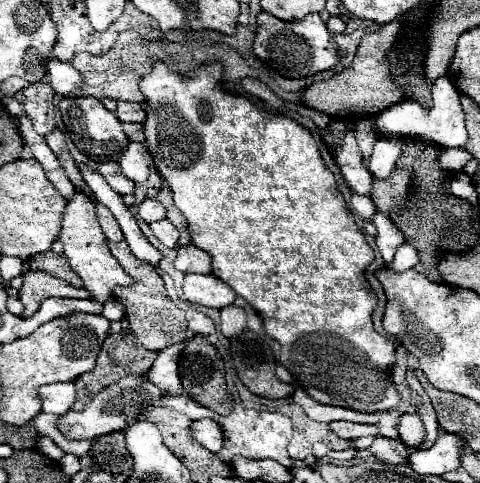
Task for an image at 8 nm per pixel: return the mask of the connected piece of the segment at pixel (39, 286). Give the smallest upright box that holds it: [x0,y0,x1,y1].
[20,270,90,318]

